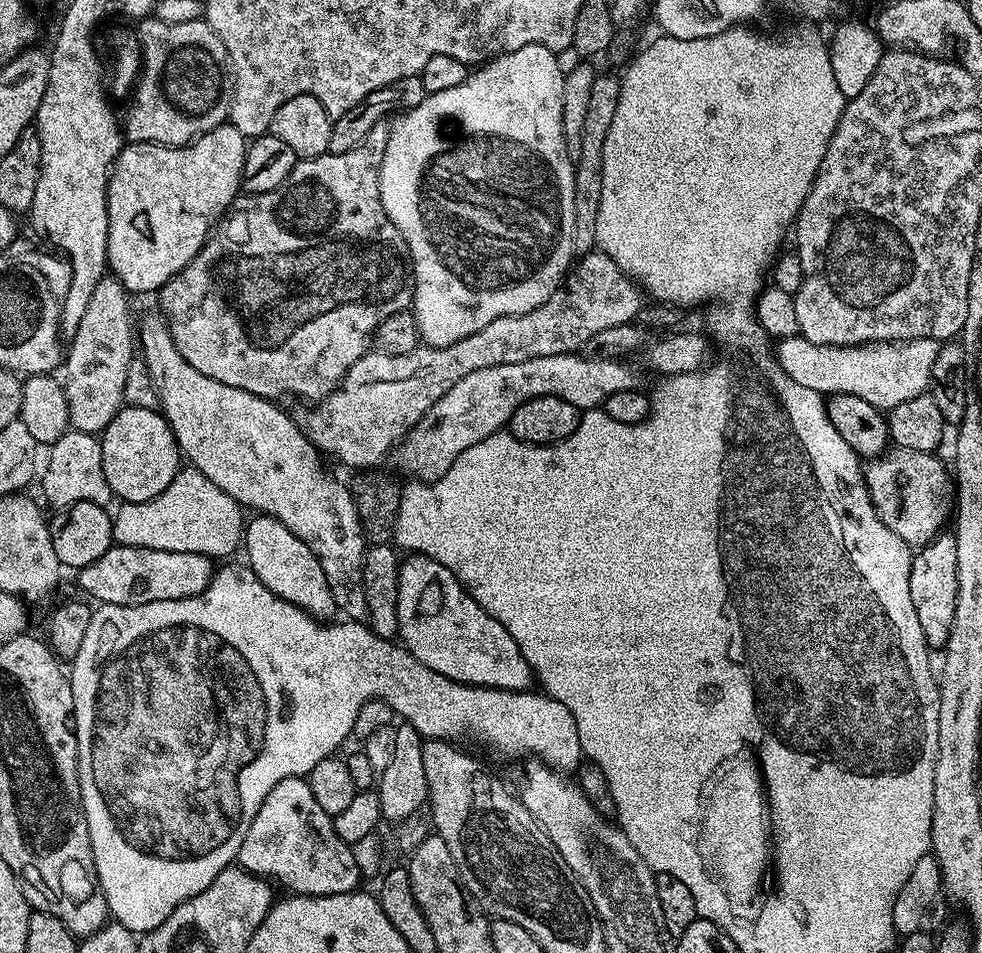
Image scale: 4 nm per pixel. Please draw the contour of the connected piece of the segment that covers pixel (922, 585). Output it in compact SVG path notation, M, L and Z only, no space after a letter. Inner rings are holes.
M941 534L912 557L910 570L910 599L922 622L922 634L929 649L940 650L948 643L954 606L958 606L958 546L952 534Z

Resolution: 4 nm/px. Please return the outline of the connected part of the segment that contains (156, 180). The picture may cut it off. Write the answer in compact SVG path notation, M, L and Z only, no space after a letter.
M225 122L179 148L135 142L121 147L108 178L108 267L111 275L119 278L125 292L155 293L202 250L217 223L241 195L248 145L249 141L238 129Z

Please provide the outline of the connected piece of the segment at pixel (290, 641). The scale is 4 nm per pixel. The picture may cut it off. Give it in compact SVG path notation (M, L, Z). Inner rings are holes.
M243 563L240 564L228 564L221 572L219 569L219 571L213 575L211 582L206 586L206 590L202 590L198 595L191 596L190 598L182 598L181 600L159 600L158 602L150 602L149 604L100 604L99 607L93 611L92 617L90 618L90 627L86 630L86 639L82 641L82 650L78 650L78 654L70 662L70 679L72 681L72 706L70 712L74 717L74 731L76 734L76 773L80 775L80 803L84 809L86 826L90 830L90 846L92 847L92 861L96 867L96 882L100 885L101 892L104 893L104 900L108 904L108 911L111 919L115 921L115 923L126 926L130 931L137 934L149 932L158 926L162 926L162 922L166 922L166 918L170 918L170 914L182 902L186 902L194 894L206 890L206 886L210 886L210 882L214 882L216 875L218 875L222 869L229 867L229 865L239 857L240 847L246 838L246 830L250 830L250 822L254 822L254 814L258 814L258 806L262 806L266 794L270 794L270 790L274 790L274 786L286 778L294 778L295 776L301 778L307 777L308 772L314 770L314 766L318 766L318 762L322 762L327 756L333 755L333 753L337 751L336 747L338 747L344 739L349 739L349 737L352 736L352 727L358 718L358 710L362 710L362 706L367 700L382 700L386 702L391 706L393 713L395 713L401 721L412 724L414 730L418 730L421 737L424 738L451 741L454 738L452 736L469 728L472 732L484 732L485 742L498 752L509 752L512 756L524 756L523 758L539 758L543 760L544 763L561 770L575 769L577 765L581 763L582 749L580 747L580 739L578 738L578 726L574 726L574 718L570 714L570 710L566 710L566 706L562 706L562 702L553 700L551 696L541 694L539 691L536 693L536 690L511 692L510 690L502 690L501 688L483 688L482 686L474 686L473 684L459 684L458 682L454 682L450 678L446 678L442 674L430 670L430 666L418 662L418 658L414 658L412 653L399 643L378 638L372 633L372 629L363 623L321 623L315 616L308 615L308 613L301 610L298 606L294 606L290 602L278 598L278 594L274 594L269 590L269 588L252 573L251 568L245 566Z

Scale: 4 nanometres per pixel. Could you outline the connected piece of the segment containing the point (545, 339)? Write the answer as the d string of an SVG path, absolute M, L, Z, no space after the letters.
M587 252L565 275L555 294L526 314L494 318L490 326L450 346L417 346L410 354L397 356L383 350L368 351L350 366L331 396L317 407L320 409L312 416L310 439L321 453L329 452L348 468L364 470L367 464L376 464L383 456L385 459L434 402L454 382L462 382L466 374L530 358L579 353L594 334L610 330L610 326L633 323L645 304L641 285L633 277L604 252Z

